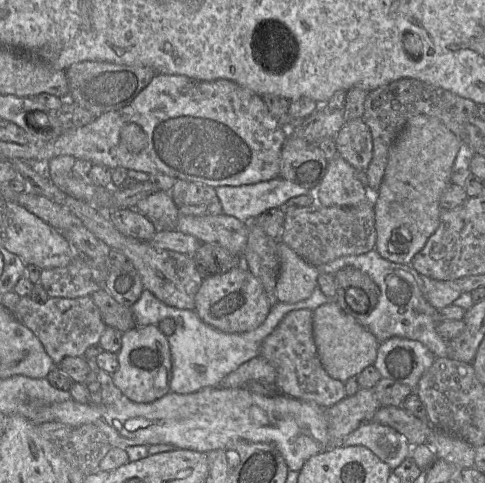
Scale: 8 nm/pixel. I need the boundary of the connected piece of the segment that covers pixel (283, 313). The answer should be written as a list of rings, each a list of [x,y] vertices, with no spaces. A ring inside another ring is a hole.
[[[315,287],[313,294],[306,300],[288,304],[276,302],[265,322],[256,329],[244,333],[225,333],[203,322],[197,313],[181,317],[169,317],[176,323],[175,332],[168,337],[172,357],[172,377],[170,392],[189,394],[199,390],[220,386],[223,380],[245,362],[260,356],[264,340],[278,327],[291,312],[308,309],[314,311],[330,302],[323,292]]]

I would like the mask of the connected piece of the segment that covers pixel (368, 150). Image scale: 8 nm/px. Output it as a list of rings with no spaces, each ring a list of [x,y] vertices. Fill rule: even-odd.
[[[362,118],[347,121],[333,138],[337,153],[363,173],[373,157],[373,139]]]

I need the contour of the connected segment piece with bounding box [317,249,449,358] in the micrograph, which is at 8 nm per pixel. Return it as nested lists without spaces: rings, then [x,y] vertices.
[[[376,249],[361,255],[342,256],[317,268],[320,274],[335,275],[347,266],[357,268],[369,275],[380,289],[379,301],[364,321],[364,328],[371,332],[379,343],[392,337],[405,338],[420,342],[437,358],[449,358],[449,343],[440,337],[436,330],[438,325],[435,321],[436,309],[429,304],[421,292],[424,292],[423,278],[426,277],[421,276],[410,265],[396,264],[384,259]]]

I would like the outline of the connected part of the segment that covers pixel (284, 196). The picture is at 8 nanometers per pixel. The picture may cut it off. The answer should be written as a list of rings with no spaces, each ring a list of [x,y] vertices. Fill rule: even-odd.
[[[277,177],[249,185],[216,187],[222,213],[245,223],[255,220],[264,212],[284,208],[291,198],[311,194],[296,183]]]

